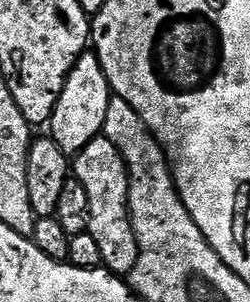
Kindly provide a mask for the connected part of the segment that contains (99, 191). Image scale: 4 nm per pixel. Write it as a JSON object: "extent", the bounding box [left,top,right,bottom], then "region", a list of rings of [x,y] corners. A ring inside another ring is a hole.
{"extent":[71,135,141,274],"region":[[[103,135],[96,137],[72,158],[71,173],[76,181],[83,183],[83,191],[87,191],[87,232],[99,247],[102,266],[110,273],[132,274],[141,252],[137,246],[133,225],[129,221],[129,172],[123,155],[119,155],[111,139]]]}

